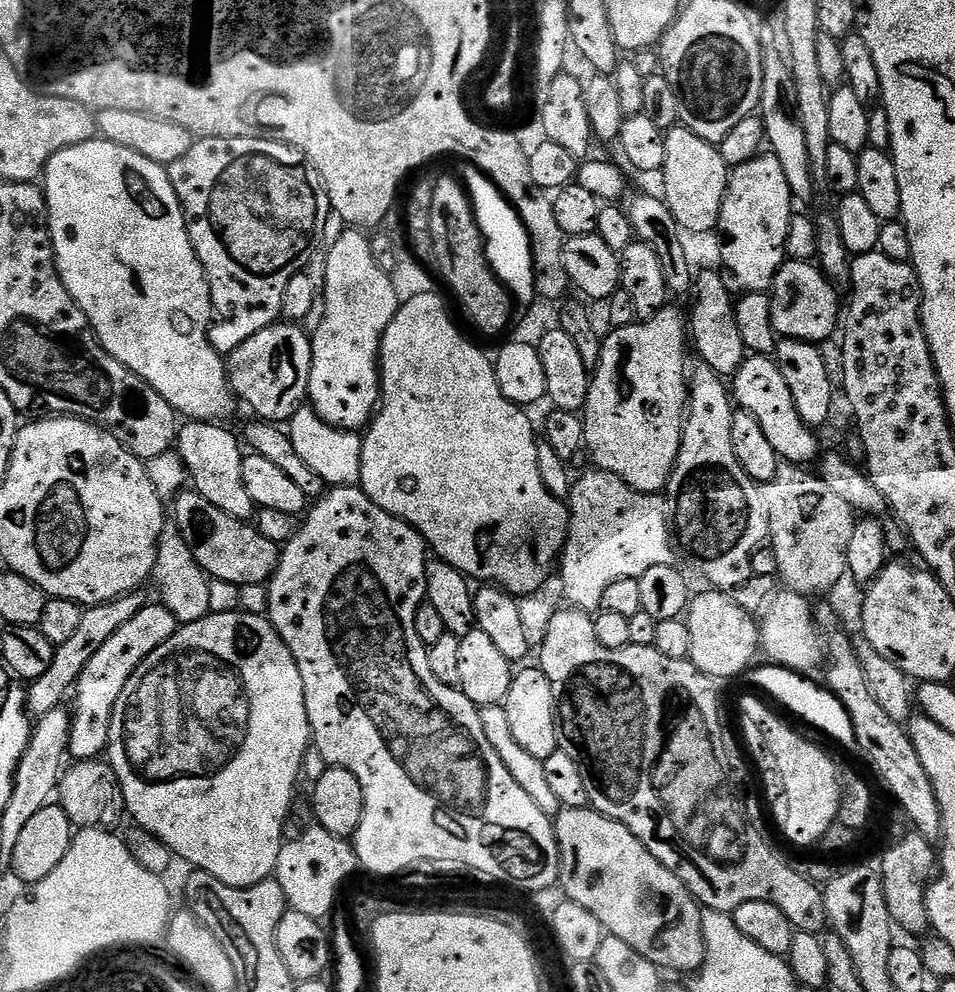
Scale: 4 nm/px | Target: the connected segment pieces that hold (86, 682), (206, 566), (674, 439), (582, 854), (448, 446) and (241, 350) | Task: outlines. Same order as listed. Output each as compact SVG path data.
M145 603L144 607L126 622L126 626L114 630L106 642L86 662L79 680L76 681L74 698L76 701L70 704L70 715L72 725L70 726L70 736L68 738L68 756L73 761L95 760L108 747L110 736L110 718L114 712L114 702L118 700L118 694L122 692L122 686L134 674L134 670L145 660L162 642L166 642L176 633L177 622L174 614L164 607L163 603Z
M184 490L175 497L174 503L171 505L170 512L176 515L174 526L180 531L180 537L186 542L186 546L190 546L190 554L194 554L194 558L198 562L198 566L203 572L208 573L213 581L221 580L224 584L236 584L235 586L243 586L246 584L262 584L267 585L273 574L276 573L276 563L280 560L280 548L274 542L270 542L270 538L262 538L262 534L255 526L247 520L239 520L230 514L226 514L226 510L218 510L218 506L214 506L214 502L206 502L206 498L202 498L202 494L198 494L195 490Z
M666 306L658 314L641 319L639 322L633 322L625 328L612 328L609 331L609 336L605 335L603 337L600 345L600 361L596 364L588 381L588 397L584 403L584 411L582 413L584 421L584 448L590 457L591 463L601 472L609 472L618 478L622 478L622 482L626 482L626 486L630 486L639 492L650 492L653 494L663 493L668 487L668 480L672 477L672 471L680 453L680 443L682 442L682 434L684 433L684 417L688 406L690 332L686 327L685 313L683 316L678 309L672 307Z
M591 806L586 808L561 807L560 813L554 818L554 827L558 850L560 851L559 891L564 891L563 895L567 899L573 900L578 906L590 910L590 914L594 914L594 918L598 918L598 922L603 926L607 935L614 938L622 938L622 942L626 942L626 946L630 946L630 950L642 954L642 958L646 958L656 965L657 968L661 970L673 968L676 972L692 972L691 974L699 973L706 958L706 946L704 945L704 935L702 934L702 908L690 894L688 887L670 870L666 870L666 866L662 866L662 862L658 862L658 858L654 858L654 854L650 854L650 850L646 850L646 846L642 846L642 842L638 842L638 838L634 838L634 834L630 834L630 830L625 824L614 822L610 817L602 815Z
M435 291L430 294L422 294L418 298L410 298L403 301L400 308L396 311L396 317L390 322L390 326L384 331L384 337L380 343L380 402L370 421L366 431L363 433L362 439L362 474L360 475L359 487L363 488L364 493L368 495L378 506L382 506L382 510L386 510L386 514L394 514L394 518L398 518L402 522L406 522L414 530L418 530L418 534L424 539L425 545L439 559L445 560L450 566L454 566L462 575L471 578L476 582L487 582L492 586L499 586L506 592L511 592L517 598L523 598L539 593L540 588L548 580L548 575L553 575L554 569L557 567L560 554L564 546L564 539L568 536L568 504L560 500L554 494L550 494L550 490L546 490L546 482L542 482L542 470L538 470L538 432L532 429L532 420L527 416L525 409L519 404L510 402L510 398L506 398L506 394L502 394L502 386L498 386L498 378L496 377L496 366L491 355L487 356L482 349L476 344L471 344L462 333L456 329L454 321L448 317L448 312L444 309L444 304L438 298L439 295Z
M277 322L258 330L227 357L226 371L233 393L256 411L259 419L287 422L305 403L312 365L312 342L296 322Z

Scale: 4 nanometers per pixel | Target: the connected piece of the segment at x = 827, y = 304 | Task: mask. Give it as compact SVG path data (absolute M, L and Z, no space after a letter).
M785 259L770 289L770 322L777 337L820 344L837 335L842 320L842 296L815 263Z

